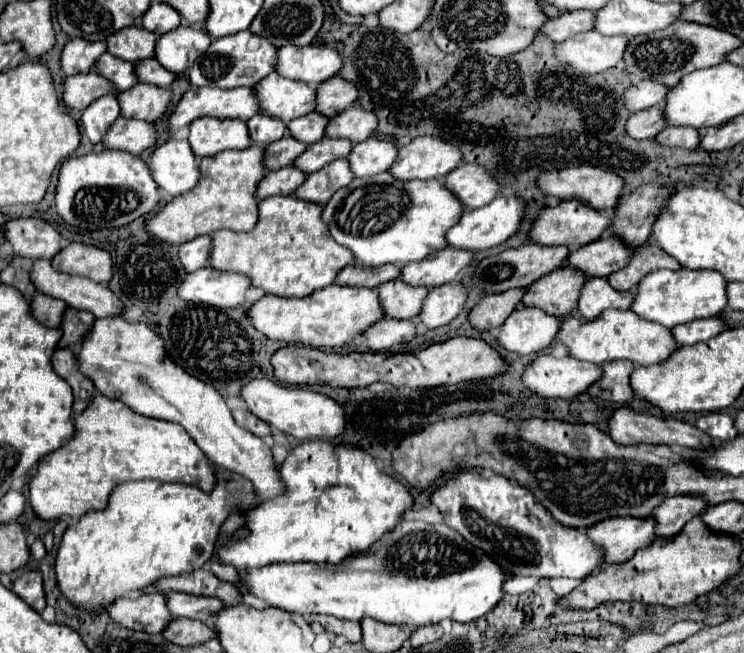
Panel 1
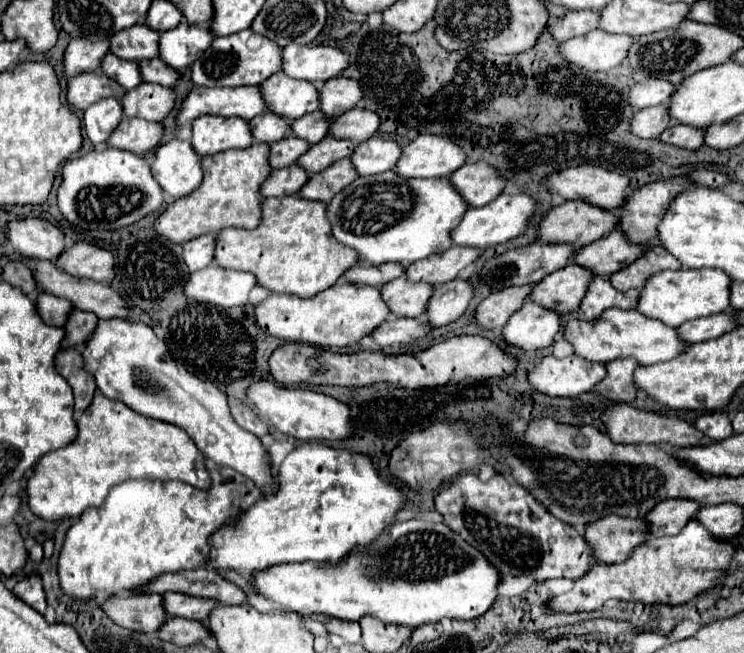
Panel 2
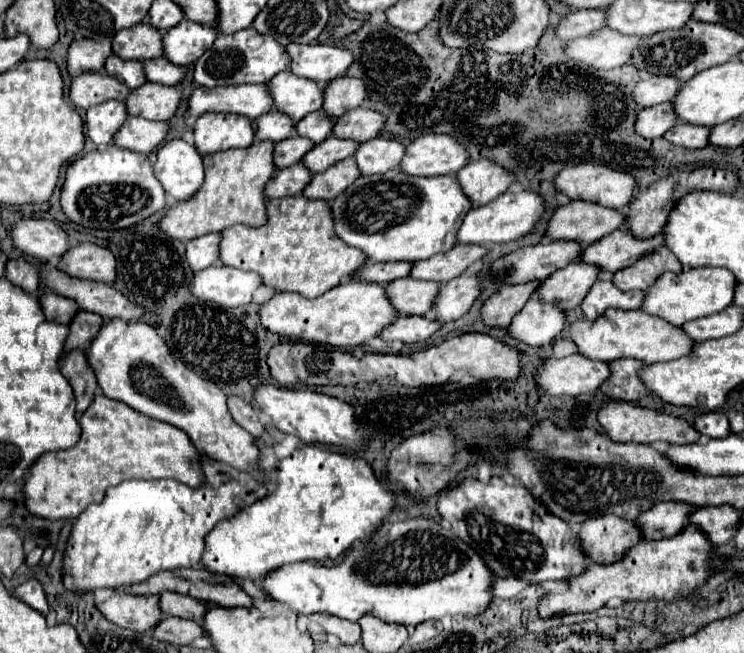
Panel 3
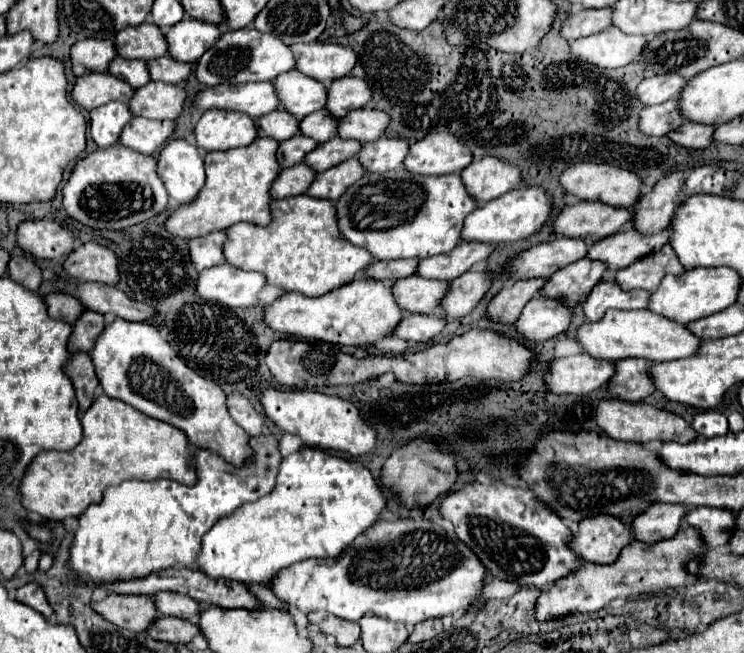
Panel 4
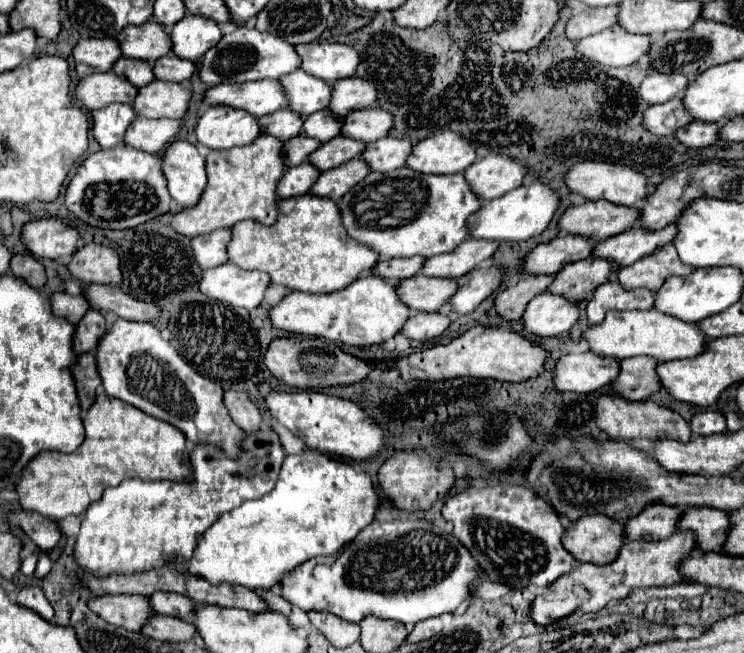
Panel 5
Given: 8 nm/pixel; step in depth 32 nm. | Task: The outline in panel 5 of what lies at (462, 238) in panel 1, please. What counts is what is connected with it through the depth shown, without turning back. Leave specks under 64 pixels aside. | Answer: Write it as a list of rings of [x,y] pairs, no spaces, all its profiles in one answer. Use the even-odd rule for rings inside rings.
[[[540,182],[522,184],[520,188],[506,192],[504,196],[500,196],[496,200],[486,202],[478,212],[474,212],[466,222],[468,238],[492,240],[492,242],[528,240],[528,238],[538,236],[546,230],[556,208],[558,208],[558,196],[546,184],[540,184]]]

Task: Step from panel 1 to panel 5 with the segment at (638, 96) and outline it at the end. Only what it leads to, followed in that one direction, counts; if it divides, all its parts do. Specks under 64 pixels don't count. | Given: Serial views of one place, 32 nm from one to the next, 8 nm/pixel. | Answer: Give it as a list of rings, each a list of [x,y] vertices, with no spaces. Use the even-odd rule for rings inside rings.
[[[652,74],[640,84],[640,96],[648,104],[662,104],[670,98],[682,96],[688,78],[682,74]]]

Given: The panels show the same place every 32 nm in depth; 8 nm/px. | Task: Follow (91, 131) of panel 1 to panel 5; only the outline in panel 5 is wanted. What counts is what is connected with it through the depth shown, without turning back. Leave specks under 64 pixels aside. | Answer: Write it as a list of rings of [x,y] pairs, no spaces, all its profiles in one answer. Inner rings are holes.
[[[108,104],[92,112],[92,134],[102,148],[114,148],[122,144],[122,136],[134,118],[130,104]]]

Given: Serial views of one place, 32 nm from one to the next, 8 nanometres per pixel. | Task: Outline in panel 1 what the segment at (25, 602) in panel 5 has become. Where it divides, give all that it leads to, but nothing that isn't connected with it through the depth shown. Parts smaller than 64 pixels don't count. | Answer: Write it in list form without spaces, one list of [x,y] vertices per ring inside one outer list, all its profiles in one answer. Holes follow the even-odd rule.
[[[24,572],[22,576],[18,576],[12,584],[14,594],[18,594],[30,608],[34,608],[36,612],[40,612],[46,606],[44,600],[44,590],[42,590],[42,576],[40,572]]]

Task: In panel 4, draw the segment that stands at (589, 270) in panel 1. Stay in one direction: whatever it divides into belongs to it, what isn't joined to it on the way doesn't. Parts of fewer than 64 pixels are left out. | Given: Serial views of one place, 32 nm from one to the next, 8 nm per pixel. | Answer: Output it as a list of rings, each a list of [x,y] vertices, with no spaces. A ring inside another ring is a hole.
[[[628,226],[612,236],[606,236],[602,240],[594,242],[588,248],[586,258],[604,262],[608,266],[608,270],[616,272],[620,268],[634,264],[642,256],[662,248],[666,244],[666,236],[670,236],[670,232],[666,232],[666,230],[662,230],[654,236],[642,236],[642,234],[634,232],[634,228]]]

